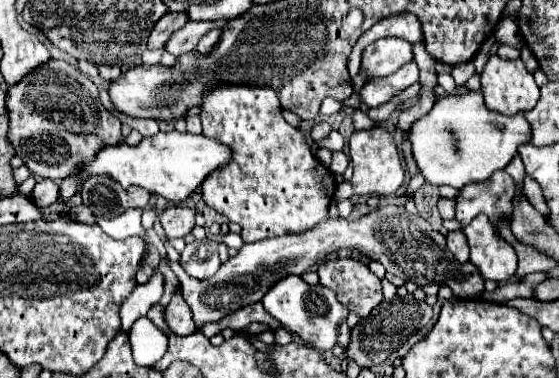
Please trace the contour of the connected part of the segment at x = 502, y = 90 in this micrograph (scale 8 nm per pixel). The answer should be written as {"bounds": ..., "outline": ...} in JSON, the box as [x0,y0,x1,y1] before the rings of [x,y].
{"bounds":[481,54,539,116],"outline":[[[497,54],[489,56],[483,72],[481,72],[481,92],[485,96],[485,104],[491,110],[497,110],[505,116],[513,116],[517,112],[531,110],[539,100],[539,86],[533,80],[533,74],[525,68],[523,60],[505,60]]]}

